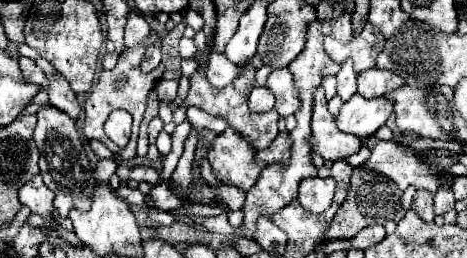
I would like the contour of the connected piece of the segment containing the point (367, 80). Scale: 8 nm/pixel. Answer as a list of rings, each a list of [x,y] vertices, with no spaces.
[[[369,69],[357,75],[357,93],[363,95],[365,99],[373,99],[373,97],[381,97],[389,91],[395,91],[397,87],[401,87],[405,81],[395,75],[393,71],[383,71],[383,69]]]

